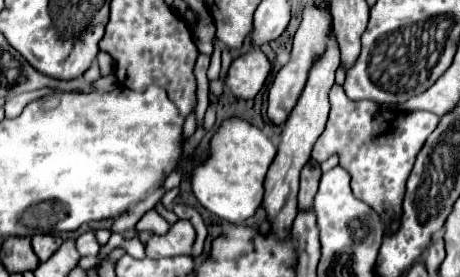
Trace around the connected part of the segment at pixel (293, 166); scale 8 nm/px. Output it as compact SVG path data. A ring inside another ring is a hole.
M331 31L327 37L327 49L313 61L311 69L309 69L309 79L305 83L305 89L295 105L295 109L291 111L289 119L283 125L283 133L281 133L281 143L277 147L277 155L267 171L265 177L265 197L263 197L263 209L267 211L267 221L271 223L271 233L285 239L289 235L289 229L297 217L297 191L299 191L299 173L303 169L303 165L309 161L311 157L311 149L315 145L315 141L319 139L319 135L325 129L327 123L327 115L329 115L329 99L327 93L335 83L335 71L339 67L341 59L339 59L339 45L335 39L335 33Z

